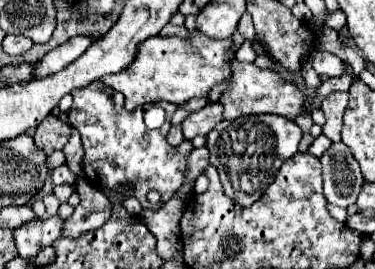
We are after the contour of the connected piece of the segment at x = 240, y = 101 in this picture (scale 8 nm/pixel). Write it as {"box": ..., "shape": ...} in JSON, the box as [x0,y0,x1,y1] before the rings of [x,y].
{"box":[220,61,308,119],"shape":[[[232,61],[232,77],[228,79],[230,89],[226,89],[220,95],[220,105],[224,107],[224,119],[238,119],[242,115],[260,115],[260,113],[274,113],[288,119],[294,119],[300,115],[300,109],[304,103],[308,103],[308,97],[288,79],[284,79],[278,71],[270,69],[258,69],[254,63],[240,63]]]}

